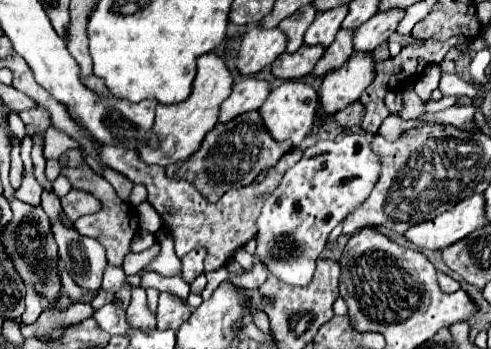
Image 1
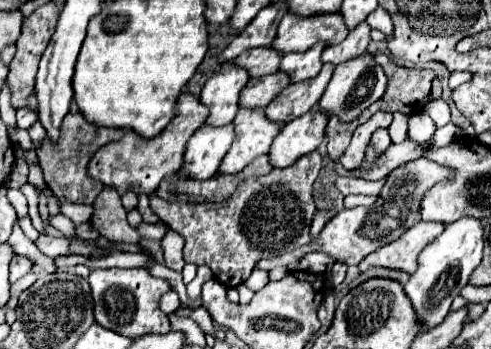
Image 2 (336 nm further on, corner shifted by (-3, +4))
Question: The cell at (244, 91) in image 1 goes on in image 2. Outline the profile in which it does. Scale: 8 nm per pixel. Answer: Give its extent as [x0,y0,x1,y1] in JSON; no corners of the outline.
[176,123,234,181]

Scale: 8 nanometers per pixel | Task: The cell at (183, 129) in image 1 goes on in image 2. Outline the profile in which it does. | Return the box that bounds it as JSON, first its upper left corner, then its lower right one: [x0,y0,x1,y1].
[88,93,206,195]

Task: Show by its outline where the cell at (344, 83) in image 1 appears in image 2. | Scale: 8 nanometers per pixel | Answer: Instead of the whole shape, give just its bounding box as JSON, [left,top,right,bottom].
[268,109,326,169]

